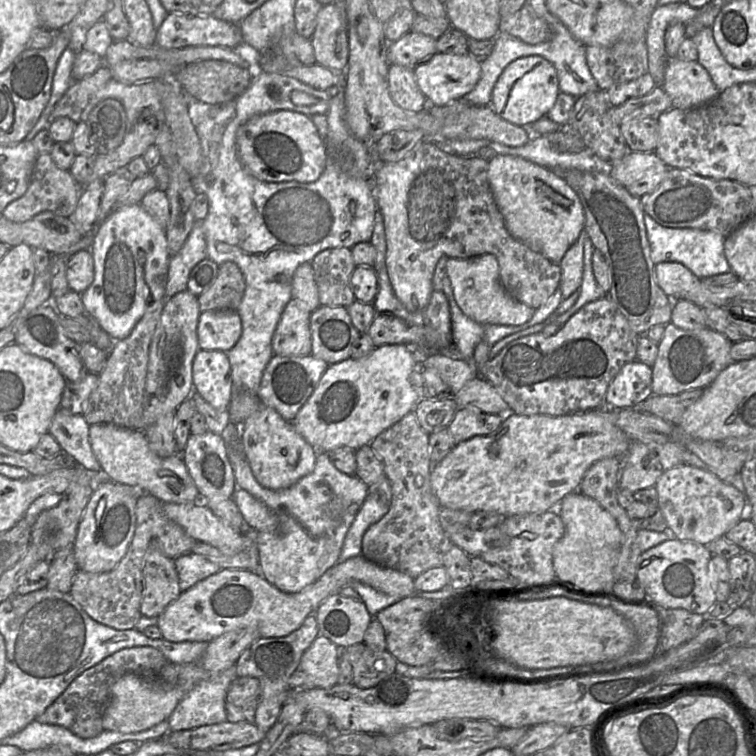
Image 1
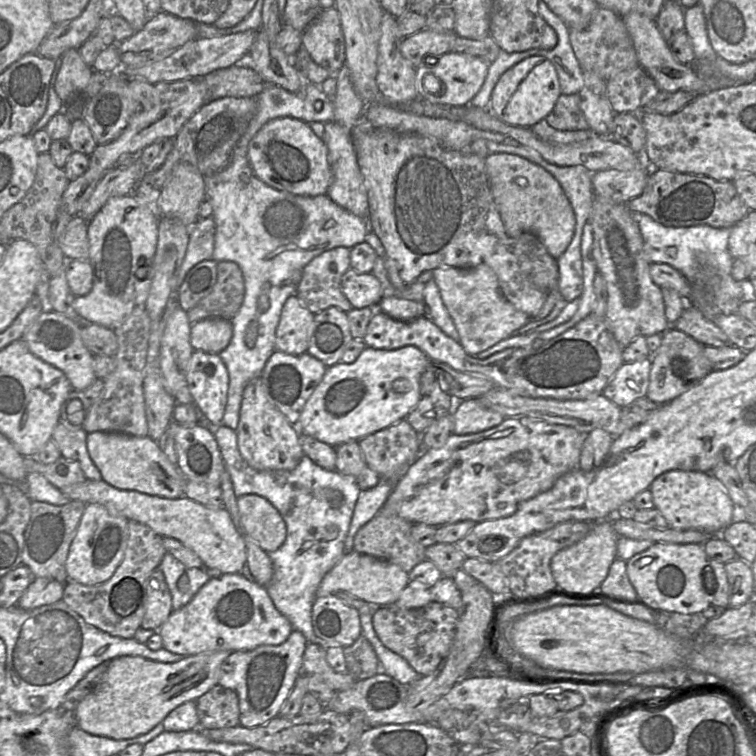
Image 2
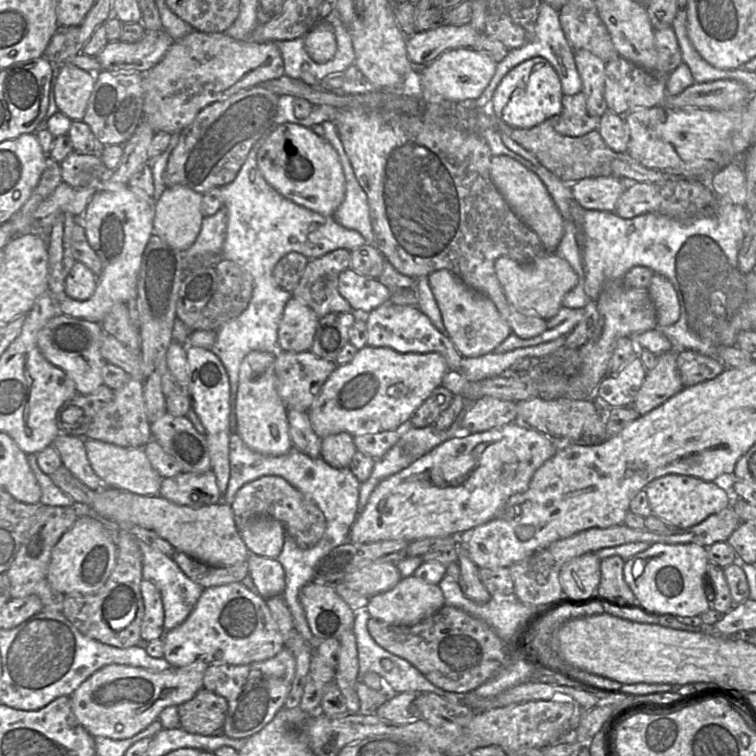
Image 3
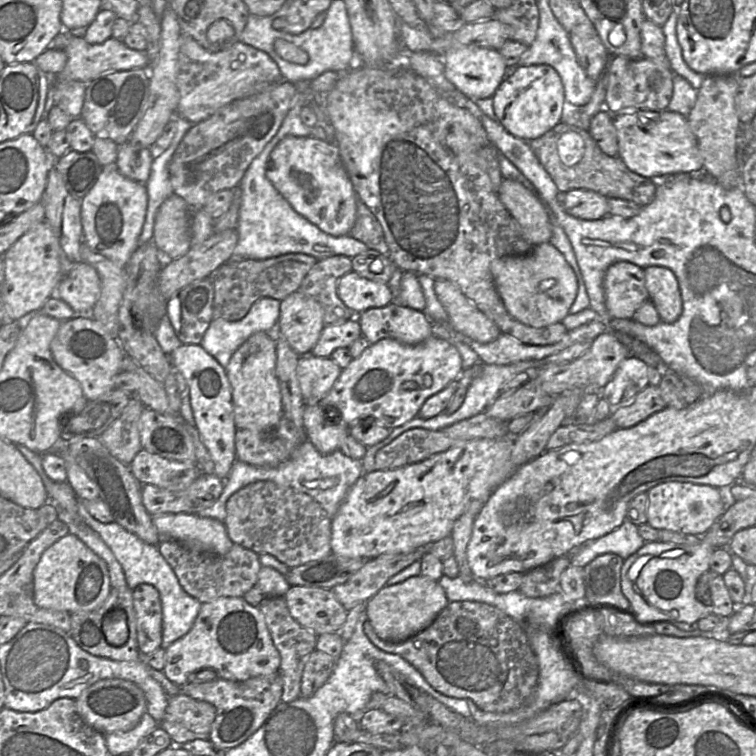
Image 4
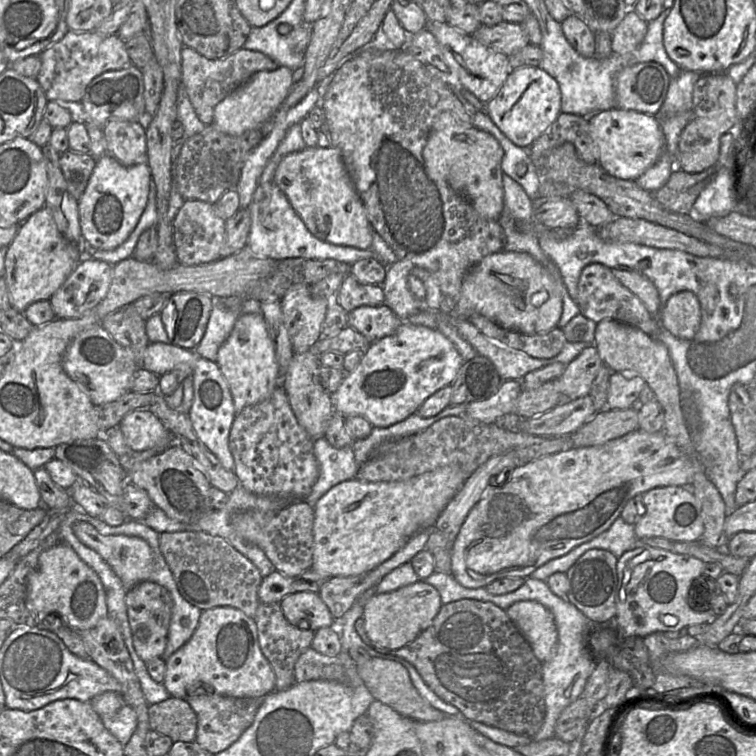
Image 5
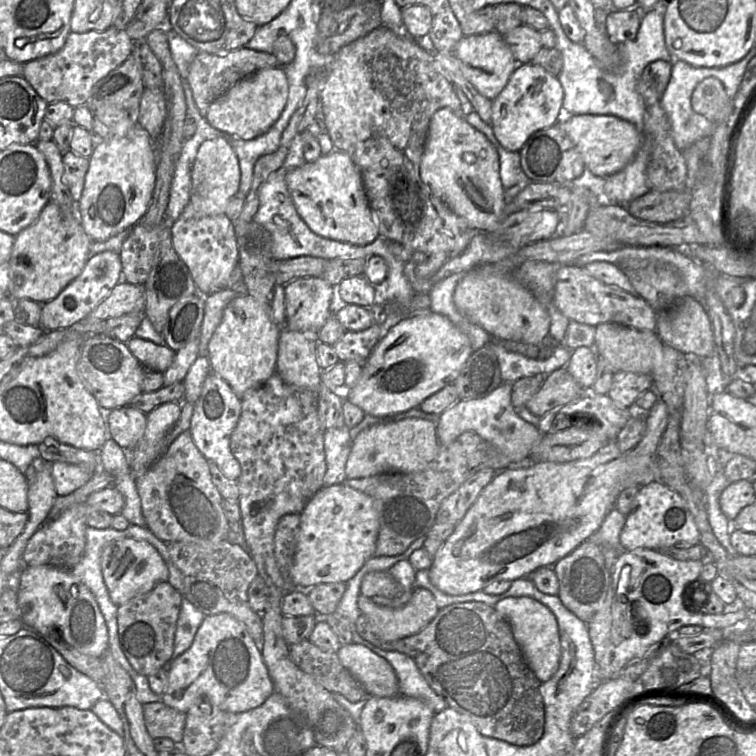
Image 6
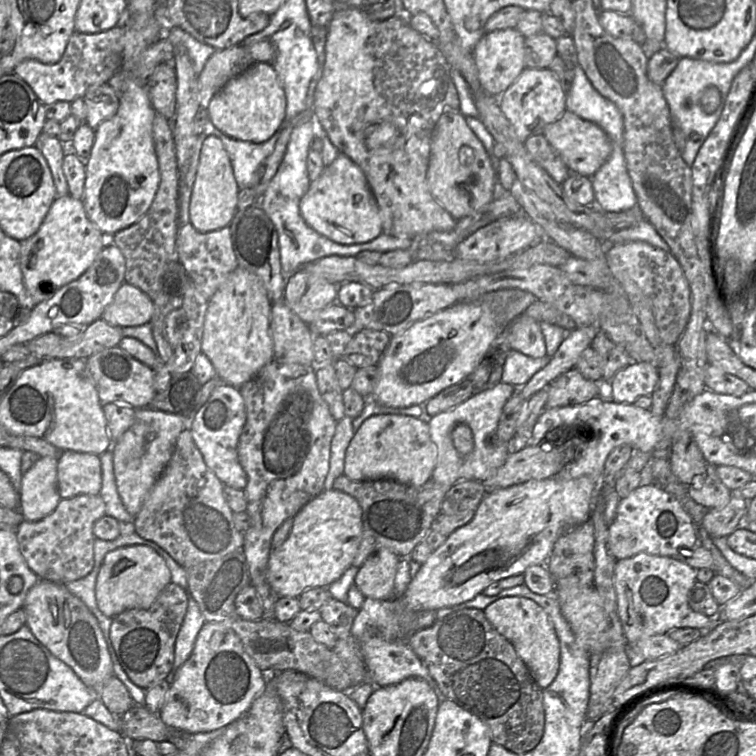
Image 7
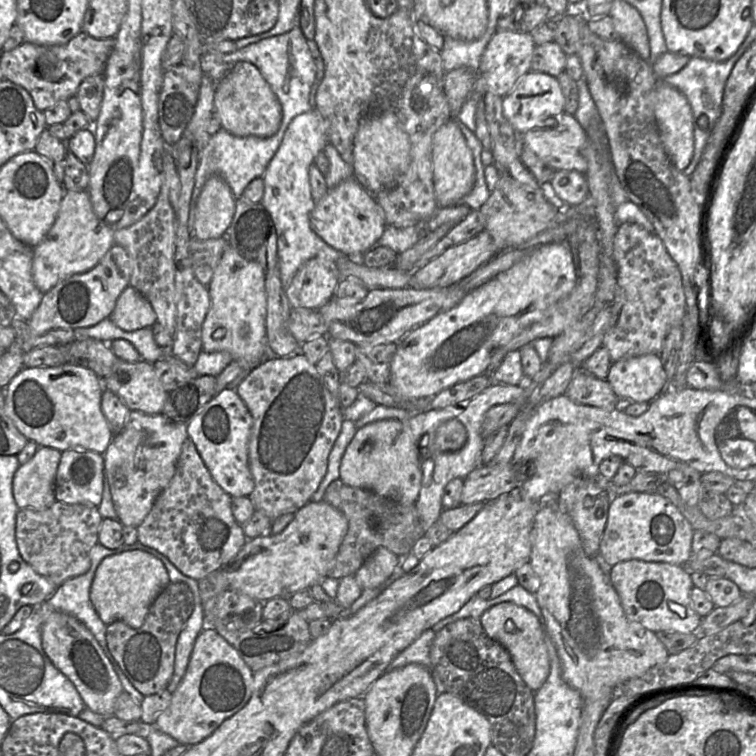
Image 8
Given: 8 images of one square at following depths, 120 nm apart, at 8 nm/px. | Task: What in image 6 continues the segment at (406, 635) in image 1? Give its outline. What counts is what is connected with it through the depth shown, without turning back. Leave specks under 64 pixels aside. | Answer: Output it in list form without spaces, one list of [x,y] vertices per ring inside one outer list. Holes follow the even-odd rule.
[[[475,601],[457,603],[447,606],[446,608],[440,609],[436,617],[428,624],[428,626],[417,634],[390,642],[381,640],[375,634],[372,621],[363,614],[361,614],[356,621],[356,629],[361,638],[371,643],[375,647],[385,651],[396,651],[411,657],[430,687],[445,699],[449,707],[452,707],[462,714],[468,716],[470,720],[476,725],[483,737],[487,736],[496,738],[517,746],[530,746],[537,743],[543,736],[545,727],[545,708],[543,697],[540,692],[542,682],[536,677],[536,675],[528,666],[521,648],[513,636],[510,625],[499,616],[493,606]]]

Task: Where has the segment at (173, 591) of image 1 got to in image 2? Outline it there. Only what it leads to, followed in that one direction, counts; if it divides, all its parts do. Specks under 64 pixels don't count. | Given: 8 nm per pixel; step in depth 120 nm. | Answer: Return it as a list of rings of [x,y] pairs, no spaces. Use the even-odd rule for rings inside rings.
[[[155,568],[145,585],[145,612],[141,628],[158,631],[172,612],[172,599],[161,570]]]

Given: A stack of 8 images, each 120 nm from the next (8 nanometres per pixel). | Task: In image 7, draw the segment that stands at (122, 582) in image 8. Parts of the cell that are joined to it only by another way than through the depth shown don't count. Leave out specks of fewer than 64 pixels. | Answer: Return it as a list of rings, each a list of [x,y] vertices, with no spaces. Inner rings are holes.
[[[145,545],[120,547],[108,552],[100,567],[95,587],[97,606],[109,618],[129,609],[147,609],[170,582],[170,570],[154,549]]]

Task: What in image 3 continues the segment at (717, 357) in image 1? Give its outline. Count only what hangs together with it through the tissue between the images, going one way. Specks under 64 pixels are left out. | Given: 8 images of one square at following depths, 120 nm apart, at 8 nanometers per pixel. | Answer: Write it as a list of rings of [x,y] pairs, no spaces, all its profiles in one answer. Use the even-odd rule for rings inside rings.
[[[671,350],[657,357],[656,366],[646,372],[633,408],[643,416],[682,391],[684,385],[677,368],[678,351]]]

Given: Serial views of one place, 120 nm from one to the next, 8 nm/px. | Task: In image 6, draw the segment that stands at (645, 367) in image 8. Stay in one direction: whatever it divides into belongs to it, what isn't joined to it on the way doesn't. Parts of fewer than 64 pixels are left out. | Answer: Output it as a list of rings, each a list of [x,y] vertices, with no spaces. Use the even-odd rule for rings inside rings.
[[[616,371],[607,396],[617,405],[634,409],[637,398],[647,390],[653,389],[653,387],[654,383],[651,375]]]

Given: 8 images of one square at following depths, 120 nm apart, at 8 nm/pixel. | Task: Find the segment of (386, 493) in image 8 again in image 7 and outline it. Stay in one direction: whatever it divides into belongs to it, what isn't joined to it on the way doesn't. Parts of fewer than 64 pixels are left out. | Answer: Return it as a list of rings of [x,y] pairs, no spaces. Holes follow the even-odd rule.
[[[376,415],[367,418],[354,434],[345,454],[344,474],[354,481],[391,479],[420,487],[431,478],[437,460],[437,447],[431,440],[429,424],[406,415]]]

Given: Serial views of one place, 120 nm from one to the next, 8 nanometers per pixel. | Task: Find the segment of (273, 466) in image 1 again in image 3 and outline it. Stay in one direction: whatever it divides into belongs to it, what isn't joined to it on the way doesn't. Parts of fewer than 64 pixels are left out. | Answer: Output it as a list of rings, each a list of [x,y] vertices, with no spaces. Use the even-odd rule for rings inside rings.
[[[253,350],[243,359],[239,369],[236,398],[236,433],[251,450],[268,456],[281,456],[292,447],[287,408],[276,390],[275,354]]]

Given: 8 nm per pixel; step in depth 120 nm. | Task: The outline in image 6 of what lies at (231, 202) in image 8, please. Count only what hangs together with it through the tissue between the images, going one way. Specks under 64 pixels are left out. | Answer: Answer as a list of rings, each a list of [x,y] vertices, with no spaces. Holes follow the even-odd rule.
[[[222,137],[205,140],[199,147],[192,171],[190,203],[206,215],[225,214],[230,199],[239,191],[241,171],[232,146]]]

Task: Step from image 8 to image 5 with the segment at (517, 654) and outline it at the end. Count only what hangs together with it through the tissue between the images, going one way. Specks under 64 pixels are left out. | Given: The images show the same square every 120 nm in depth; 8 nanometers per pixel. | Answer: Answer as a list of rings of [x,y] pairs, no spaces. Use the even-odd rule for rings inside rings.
[[[525,600],[512,604],[506,613],[527,640],[537,659],[541,663],[550,660],[558,640],[557,627],[551,611],[539,602]]]

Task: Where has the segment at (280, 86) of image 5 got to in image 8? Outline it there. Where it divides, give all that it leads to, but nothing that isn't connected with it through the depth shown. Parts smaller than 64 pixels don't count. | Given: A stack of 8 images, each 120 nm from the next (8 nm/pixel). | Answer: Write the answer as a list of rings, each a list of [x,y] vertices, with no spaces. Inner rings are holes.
[[[239,61],[216,85],[214,114],[219,118],[222,129],[235,136],[269,137],[279,129],[282,107],[260,70],[250,62]]]

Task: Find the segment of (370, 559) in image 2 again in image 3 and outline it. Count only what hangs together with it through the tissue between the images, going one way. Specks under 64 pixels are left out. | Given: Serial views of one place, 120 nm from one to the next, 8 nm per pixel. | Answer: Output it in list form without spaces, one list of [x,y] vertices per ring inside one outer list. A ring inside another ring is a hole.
[[[371,562],[347,573],[341,582],[370,598],[391,590],[401,579],[397,564]]]

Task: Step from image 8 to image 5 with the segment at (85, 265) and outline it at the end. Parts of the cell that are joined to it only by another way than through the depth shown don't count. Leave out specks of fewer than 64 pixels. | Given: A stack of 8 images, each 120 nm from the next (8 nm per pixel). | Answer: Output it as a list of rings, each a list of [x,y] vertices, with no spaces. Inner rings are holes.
[[[43,207],[19,225],[19,230],[7,247],[5,281],[11,306],[24,312],[34,302],[49,300],[81,261],[76,246],[58,230],[52,212]]]

